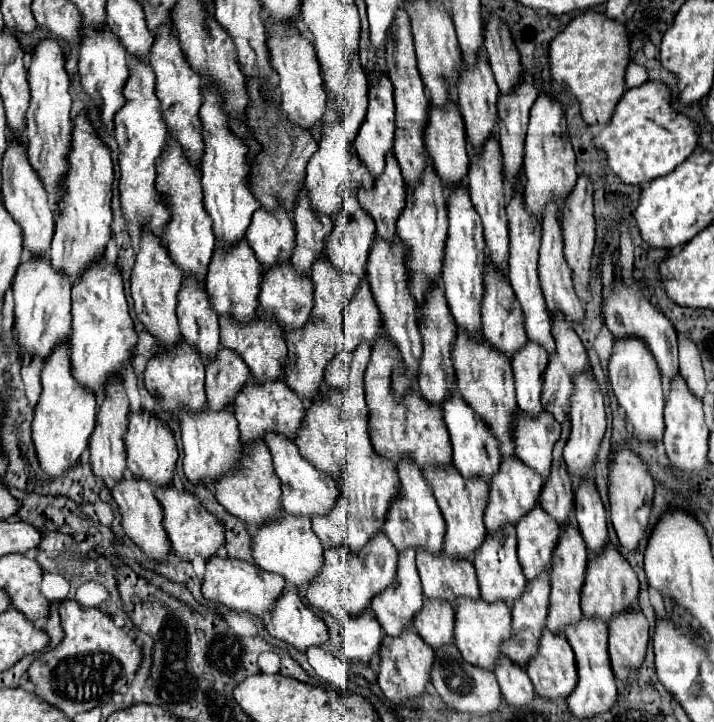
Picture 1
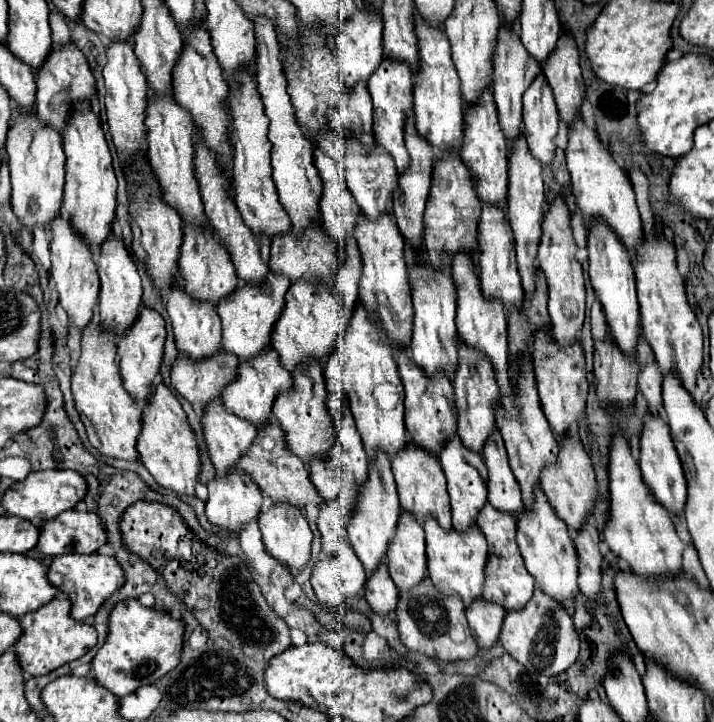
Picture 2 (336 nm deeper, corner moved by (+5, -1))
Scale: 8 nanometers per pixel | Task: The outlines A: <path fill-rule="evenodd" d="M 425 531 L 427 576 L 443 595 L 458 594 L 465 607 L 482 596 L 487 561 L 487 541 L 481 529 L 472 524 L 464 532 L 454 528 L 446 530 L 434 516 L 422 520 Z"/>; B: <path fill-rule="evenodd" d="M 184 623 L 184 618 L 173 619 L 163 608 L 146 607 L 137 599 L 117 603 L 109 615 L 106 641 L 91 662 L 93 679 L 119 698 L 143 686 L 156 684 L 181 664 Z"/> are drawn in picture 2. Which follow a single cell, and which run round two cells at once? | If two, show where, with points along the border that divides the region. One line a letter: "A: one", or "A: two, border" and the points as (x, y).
A: one
B: one

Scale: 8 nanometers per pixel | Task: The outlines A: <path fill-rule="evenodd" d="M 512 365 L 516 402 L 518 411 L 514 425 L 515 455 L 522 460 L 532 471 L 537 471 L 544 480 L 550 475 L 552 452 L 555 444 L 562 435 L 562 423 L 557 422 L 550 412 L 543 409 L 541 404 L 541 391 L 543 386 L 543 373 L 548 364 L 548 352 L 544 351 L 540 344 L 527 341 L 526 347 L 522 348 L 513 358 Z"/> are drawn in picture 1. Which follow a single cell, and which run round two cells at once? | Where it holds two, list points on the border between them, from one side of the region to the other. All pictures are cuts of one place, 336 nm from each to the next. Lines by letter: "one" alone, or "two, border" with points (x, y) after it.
A: two, border (518, 409), (520, 408), (533, 416), (544, 409)

